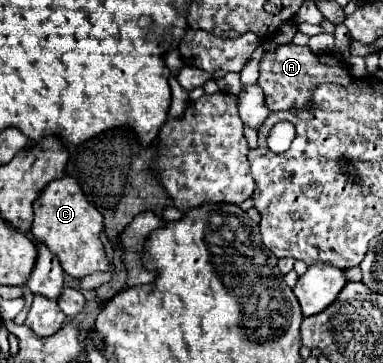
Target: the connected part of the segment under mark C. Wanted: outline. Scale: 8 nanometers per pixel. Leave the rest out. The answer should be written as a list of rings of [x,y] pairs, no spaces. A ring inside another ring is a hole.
[[[72,176],[50,182],[34,202],[32,236],[48,246],[48,250],[58,258],[62,270],[72,278],[84,278],[92,272],[110,270],[110,260],[100,240],[102,228],[102,214],[86,200],[80,184]]]

